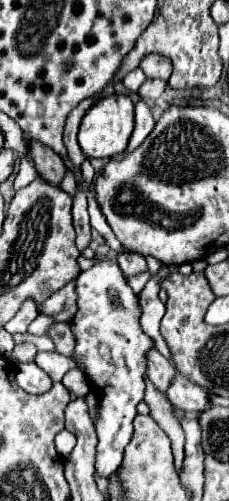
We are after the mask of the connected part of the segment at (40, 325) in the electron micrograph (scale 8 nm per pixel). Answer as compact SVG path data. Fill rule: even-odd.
M39 314L39 316L31 322L31 326L29 326L29 334L33 334L33 336L43 336L43 334L49 332L49 328L51 328L53 324L55 324L55 318L53 318L53 316Z

